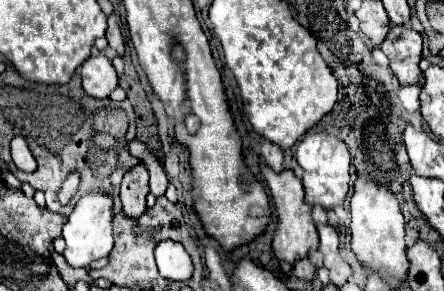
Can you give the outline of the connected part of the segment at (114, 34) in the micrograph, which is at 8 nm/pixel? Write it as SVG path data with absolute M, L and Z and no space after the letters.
M109 16L107 40L109 40L109 46L111 46L111 48L115 48L119 56L123 56L123 52L125 52L125 44L123 44L123 36L121 36L121 30L119 30L119 26L117 26L115 16Z

